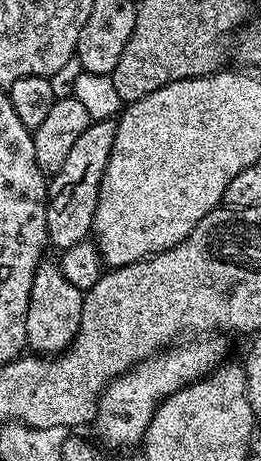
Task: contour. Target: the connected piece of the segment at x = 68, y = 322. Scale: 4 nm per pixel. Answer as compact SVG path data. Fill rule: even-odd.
M43 259L38 264L38 274L34 276L30 292L26 324L26 344L35 354L53 355L69 349L80 327L83 296L83 290L72 287L72 283L64 279L61 264L57 260Z

